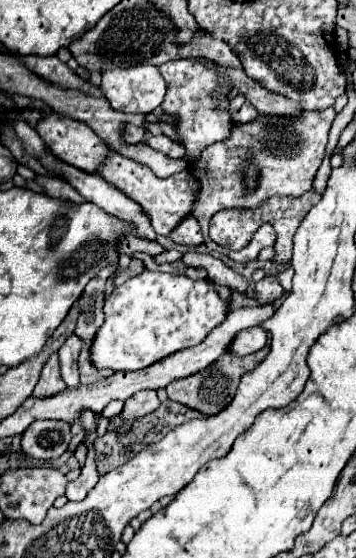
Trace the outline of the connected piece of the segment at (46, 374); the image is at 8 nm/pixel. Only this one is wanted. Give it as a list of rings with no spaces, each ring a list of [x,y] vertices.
[[[58,355],[50,357],[46,361],[46,367],[40,373],[40,381],[34,387],[32,397],[44,399],[44,397],[52,397],[54,393],[62,393],[66,389],[66,383],[60,377],[60,367],[58,367]]]

